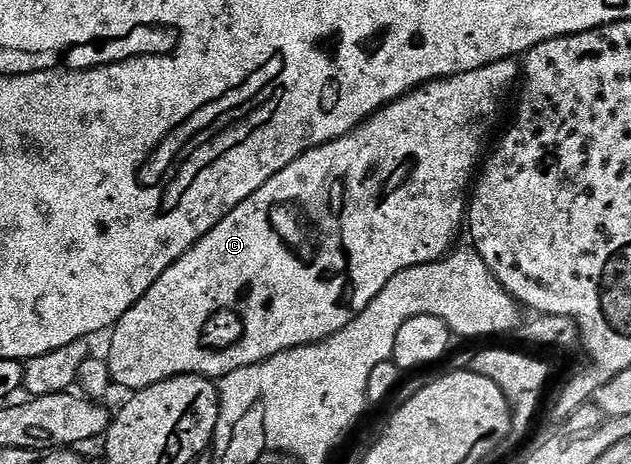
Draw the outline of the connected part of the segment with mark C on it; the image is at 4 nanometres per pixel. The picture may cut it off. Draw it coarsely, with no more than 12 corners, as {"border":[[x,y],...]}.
{"border":[[505,58],[236,204],[114,325],[113,385],[322,342],[445,259]]}

